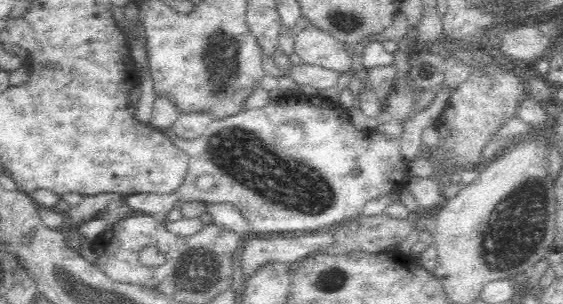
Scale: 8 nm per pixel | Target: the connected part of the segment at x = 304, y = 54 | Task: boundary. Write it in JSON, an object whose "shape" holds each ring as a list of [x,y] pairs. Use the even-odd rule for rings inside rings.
{"shape":[[[316,26],[296,32],[294,52],[302,58],[304,64],[328,68],[338,74],[346,74],[346,72],[354,74],[350,50]]]}

